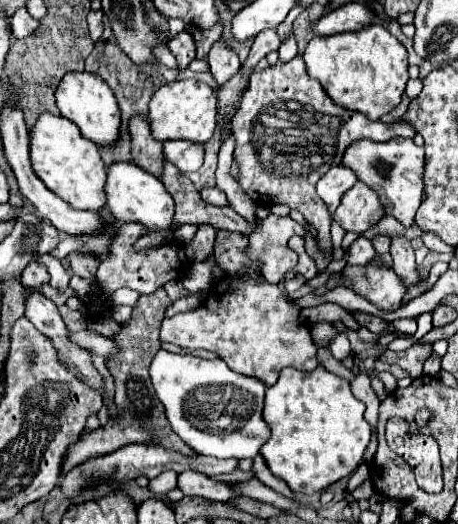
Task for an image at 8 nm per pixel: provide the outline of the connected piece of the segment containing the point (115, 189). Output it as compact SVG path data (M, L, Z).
M117 161L107 169L107 185L105 185L105 197L107 197L107 207L109 211L115 215L115 219L119 219L121 223L143 223L147 225L151 231L153 229L163 229L163 227L171 227L171 219L173 219L173 199L167 193L167 189L163 187L161 179L147 173L145 169L141 169L139 165L131 163L131 161Z

